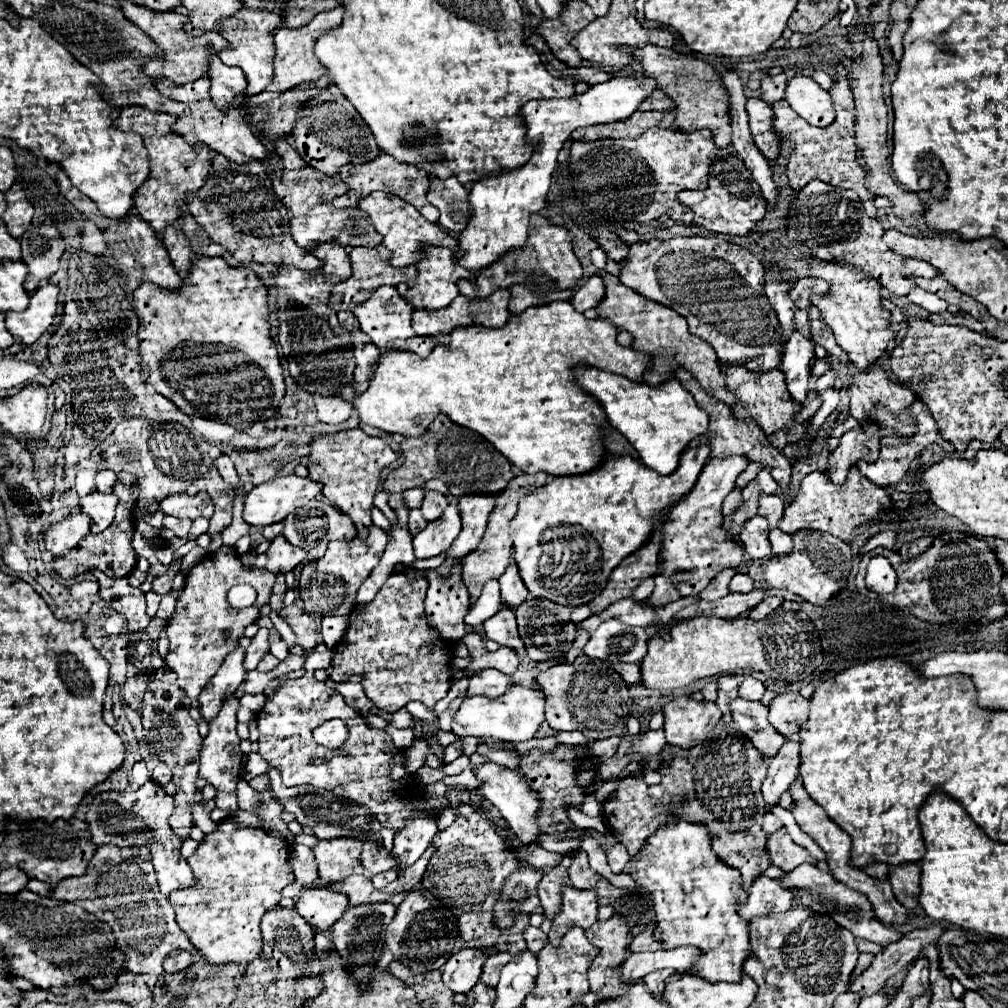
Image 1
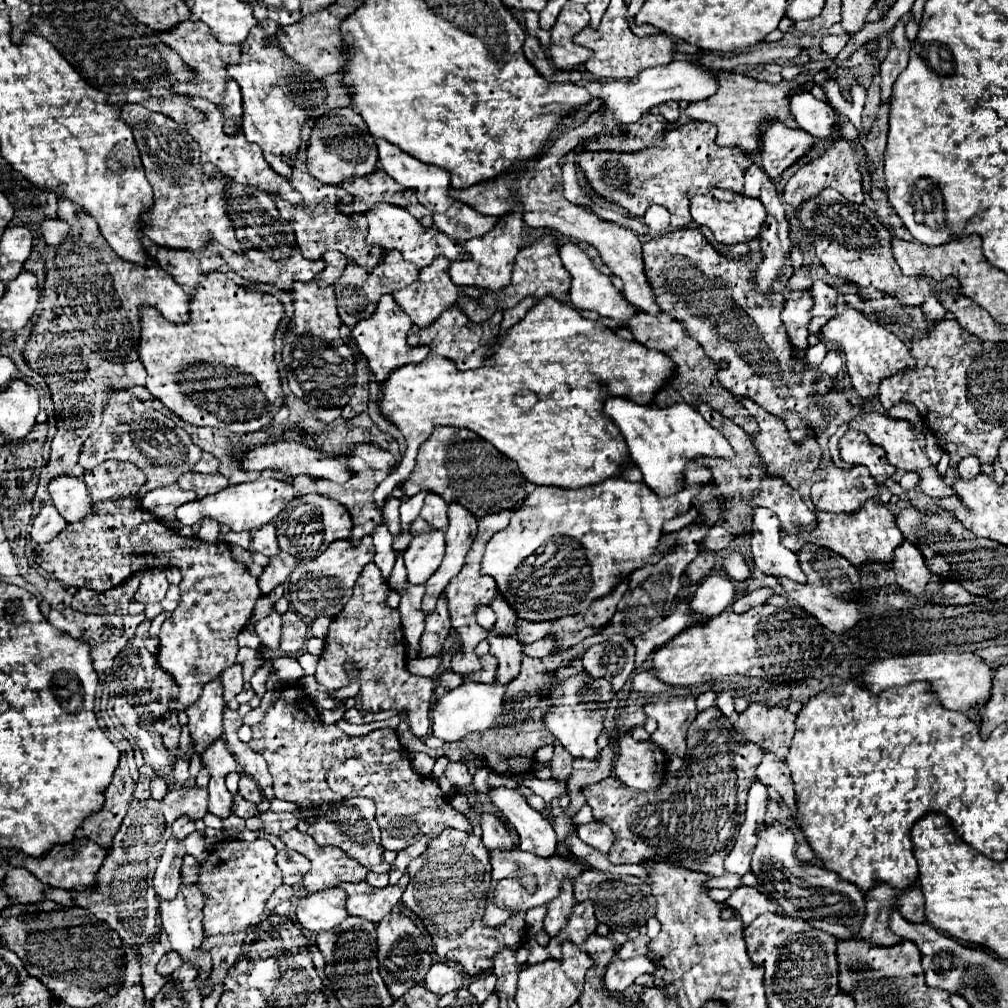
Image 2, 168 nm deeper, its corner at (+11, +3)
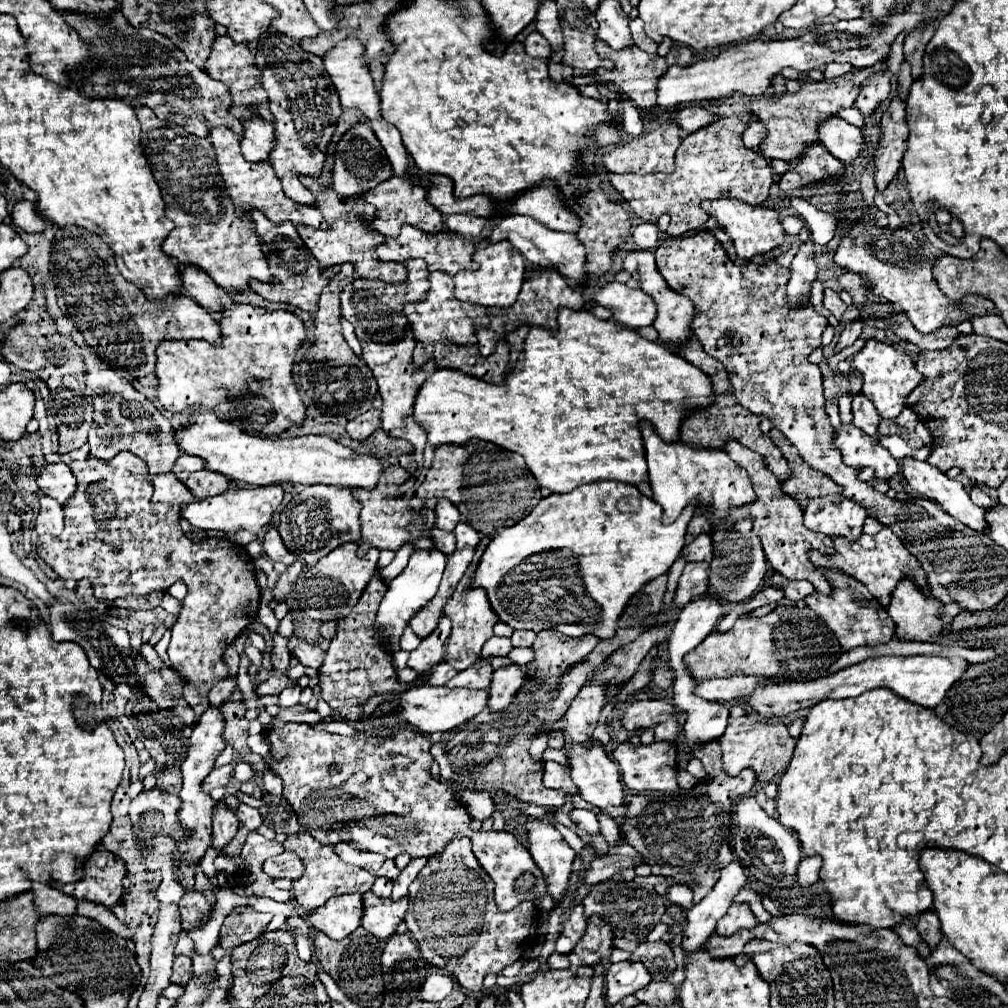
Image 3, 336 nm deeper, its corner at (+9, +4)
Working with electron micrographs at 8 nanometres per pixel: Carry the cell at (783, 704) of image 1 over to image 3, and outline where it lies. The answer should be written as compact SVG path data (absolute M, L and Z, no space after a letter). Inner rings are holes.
M750 716L730 720L726 732L720 738L722 742L722 760L726 774L738 774L742 768L754 768L760 782L770 782L776 774L782 774L792 758L796 740L788 734L788 726L778 718L754 720Z

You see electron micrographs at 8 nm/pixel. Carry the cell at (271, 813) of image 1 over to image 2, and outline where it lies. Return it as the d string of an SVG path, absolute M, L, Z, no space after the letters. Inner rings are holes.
M240 795L234 797L234 805L232 805L232 809L234 809L234 815L244 817L244 819L248 819L248 817L252 817L252 815L258 813L256 803L250 803L250 801L246 801L246 799L240 797Z

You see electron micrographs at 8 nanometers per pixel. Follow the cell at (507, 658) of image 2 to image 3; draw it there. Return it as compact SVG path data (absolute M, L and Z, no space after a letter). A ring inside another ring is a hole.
M508 664L508 666L494 670L492 684L488 690L490 692L490 710L492 712L504 710L512 702L522 682L524 682L524 672L518 664Z

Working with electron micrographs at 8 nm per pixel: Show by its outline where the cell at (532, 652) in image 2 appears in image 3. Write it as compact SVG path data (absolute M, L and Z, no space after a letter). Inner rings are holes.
M514 648L508 658L520 668L526 668L534 660L534 648Z

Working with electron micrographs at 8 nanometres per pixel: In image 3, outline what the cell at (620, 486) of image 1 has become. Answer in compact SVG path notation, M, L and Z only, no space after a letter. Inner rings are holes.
M594 482L578 486L568 494L550 494L542 498L530 514L518 524L498 530L474 574L474 586L488 590L490 604L498 618L514 630L556 628L568 636L594 634L598 638L612 638L618 616L622 614L630 596L634 596L652 576L664 574L684 546L684 534L696 504L688 504L676 522L662 522L662 508L652 498L646 498L632 484L622 482ZM550 550L570 552L570 556L546 556Z

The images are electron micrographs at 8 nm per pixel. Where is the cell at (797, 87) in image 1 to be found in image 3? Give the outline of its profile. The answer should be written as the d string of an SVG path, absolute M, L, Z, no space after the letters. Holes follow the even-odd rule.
M828 116L818 124L818 140L832 156L842 162L852 162L862 148L860 128L848 124L838 116Z

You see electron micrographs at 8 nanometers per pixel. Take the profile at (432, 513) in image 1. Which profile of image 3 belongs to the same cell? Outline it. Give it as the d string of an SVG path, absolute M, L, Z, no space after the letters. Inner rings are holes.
M440 498L434 512L436 512L436 528L440 528L444 532L452 532L456 522L460 520L456 506L448 498Z

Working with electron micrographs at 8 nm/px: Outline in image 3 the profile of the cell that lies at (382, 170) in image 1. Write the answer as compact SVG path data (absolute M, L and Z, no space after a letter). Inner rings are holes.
M390 176L388 180L380 182L376 188L364 192L360 198L376 206L376 216L370 222L370 228L378 230L384 236L398 236L398 228L402 224L416 226L416 228L420 228L424 232L440 232L440 230L444 230L442 214L426 200L426 188L412 184L412 190L410 190L410 184L406 180L402 180L402 178Z

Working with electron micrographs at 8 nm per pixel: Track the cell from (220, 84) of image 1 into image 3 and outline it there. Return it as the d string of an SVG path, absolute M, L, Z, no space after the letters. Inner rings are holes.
M252 116L242 120L244 134L240 140L240 148L246 160L260 162L268 158L270 152L270 136L274 136L270 122L266 122L262 116Z

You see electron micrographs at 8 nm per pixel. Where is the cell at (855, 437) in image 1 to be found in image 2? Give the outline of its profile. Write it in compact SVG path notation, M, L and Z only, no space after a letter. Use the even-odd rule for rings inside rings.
M824 463L822 473L824 479L816 481L810 491L816 511L854 513L860 509L860 505L864 505L864 501L878 495L878 483L872 479L866 467L844 471L834 463Z

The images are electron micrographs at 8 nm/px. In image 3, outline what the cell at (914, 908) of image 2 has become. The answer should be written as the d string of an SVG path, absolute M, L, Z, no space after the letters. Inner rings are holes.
M926 910L926 912L918 914L918 916L914 918L914 924L916 924L918 934L924 938L924 942L926 942L928 946L938 944L938 938L942 938L940 920L938 920L938 916L936 916L934 910Z

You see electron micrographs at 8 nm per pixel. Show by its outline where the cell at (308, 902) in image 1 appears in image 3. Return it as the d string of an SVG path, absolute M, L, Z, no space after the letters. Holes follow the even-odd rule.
M362 894L334 896L322 908L316 908L308 922L316 930L324 932L332 940L342 940L360 926L362 916Z

